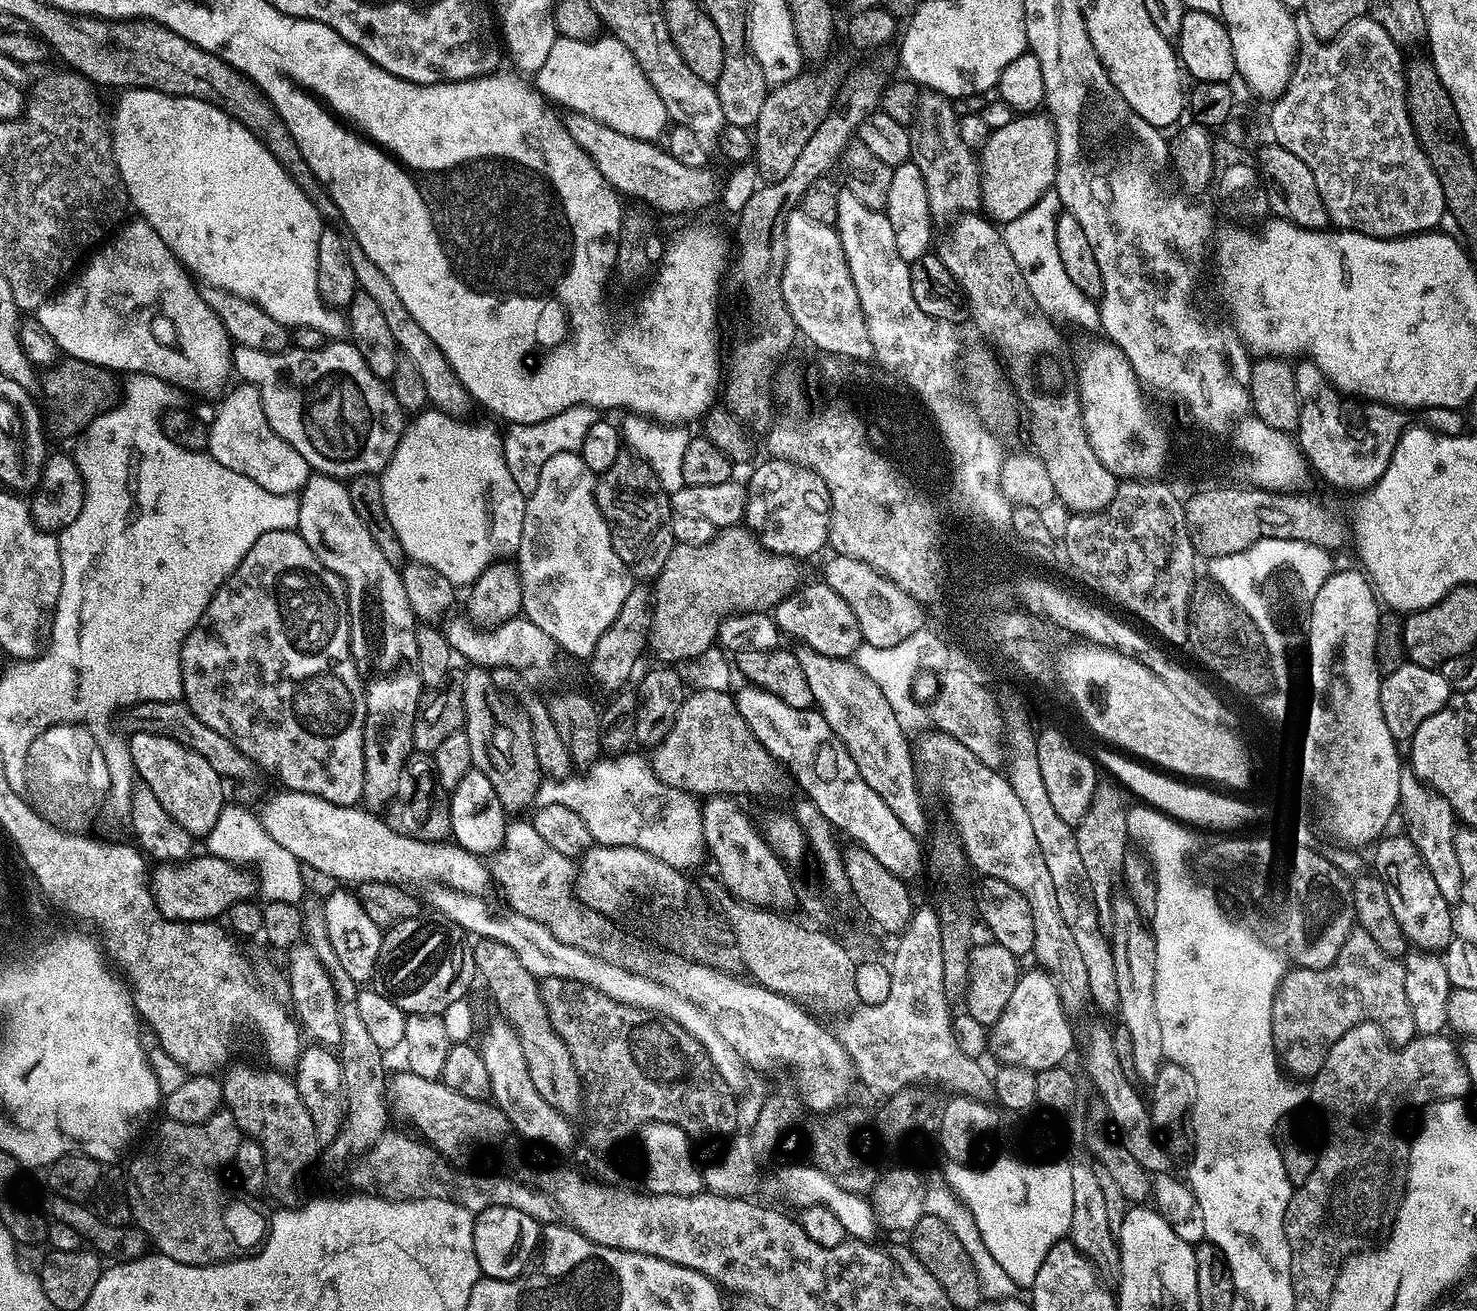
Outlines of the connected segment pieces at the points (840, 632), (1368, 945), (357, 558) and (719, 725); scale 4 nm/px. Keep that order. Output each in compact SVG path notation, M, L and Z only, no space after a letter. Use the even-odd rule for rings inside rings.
M826 582L805 583L789 594L774 609L775 624L786 637L793 636L803 647L817 651L830 658L847 660L855 657L860 649L862 637L858 618L848 603Z
M1356 926L1330 966L1296 966L1281 977L1272 1003L1276 1059L1283 1071L1293 1077L1314 1077L1334 1042L1338 1042L1346 1030L1359 1024L1377 1024L1396 1046L1406 1045L1418 1035L1406 998L1404 964L1382 954L1374 938L1370 938L1364 928Z
M323 474L309 475L308 481L298 493L300 509L298 510L298 522L296 528L300 537L314 550L314 554L344 583L344 591L348 602L360 602L360 592L364 588L366 600L362 604L362 610L366 610L366 618L370 622L381 619L380 606L380 584L388 588L396 576L392 576L392 570L396 564L388 559L386 553L380 549L378 541L372 537L372 532L368 529L366 521L360 517L360 512L356 509L356 504L352 501L352 496L348 493L348 488L343 479L335 476ZM368 564L372 568L372 574L368 574ZM372 578L372 580L368 580Z
M704 686L701 687L701 692L696 692L693 696L692 693L685 695L674 726L655 747L656 753L650 756L654 774L666 786L695 793L697 797L709 798L721 794L737 794L736 792L749 792L752 796L780 796L784 792L785 769L778 766L777 760L756 741L750 726L746 726L735 699L727 691Z

